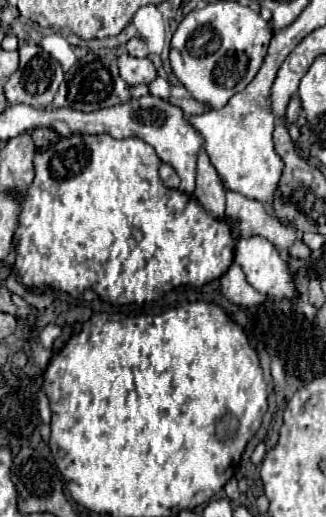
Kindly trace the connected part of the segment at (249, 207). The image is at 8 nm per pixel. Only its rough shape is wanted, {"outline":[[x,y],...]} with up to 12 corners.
{"outline":[[227,190],[225,214],[241,236],[259,234],[285,252],[295,229],[283,228],[265,204]]}

